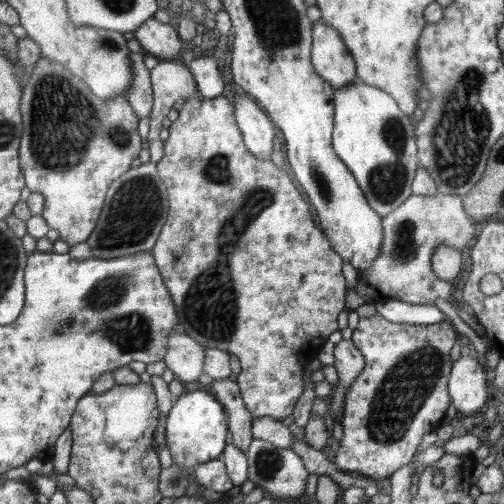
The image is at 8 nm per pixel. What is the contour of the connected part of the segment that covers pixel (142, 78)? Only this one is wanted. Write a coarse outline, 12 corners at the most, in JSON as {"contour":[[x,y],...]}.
{"contour":[[130,52],[132,84],[125,98],[139,120],[153,107],[149,70],[144,54]]}

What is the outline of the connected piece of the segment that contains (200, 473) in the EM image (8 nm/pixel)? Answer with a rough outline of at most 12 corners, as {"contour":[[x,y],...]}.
{"contour":[[222,458],[198,464],[194,480],[232,502]]}

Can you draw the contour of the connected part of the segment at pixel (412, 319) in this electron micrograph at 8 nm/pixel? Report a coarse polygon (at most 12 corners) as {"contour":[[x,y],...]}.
{"contour":[[391,300],[374,305],[395,324],[437,324],[447,318],[434,304]]}

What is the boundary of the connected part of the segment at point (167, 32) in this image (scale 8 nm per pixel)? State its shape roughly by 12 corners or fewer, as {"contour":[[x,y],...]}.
{"contour":[[152,17],[134,34],[146,54],[180,62],[185,45],[169,23]]}

